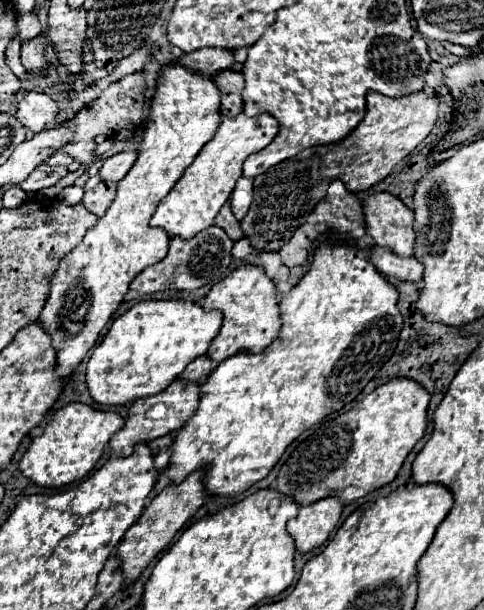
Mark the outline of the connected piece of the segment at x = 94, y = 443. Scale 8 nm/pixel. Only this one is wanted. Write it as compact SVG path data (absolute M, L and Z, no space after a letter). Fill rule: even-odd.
M68 403L58 409L40 437L34 437L28 451L20 459L20 471L42 487L62 487L84 479L104 453L110 437L124 425L124 419L114 411L94 409L86 403Z

